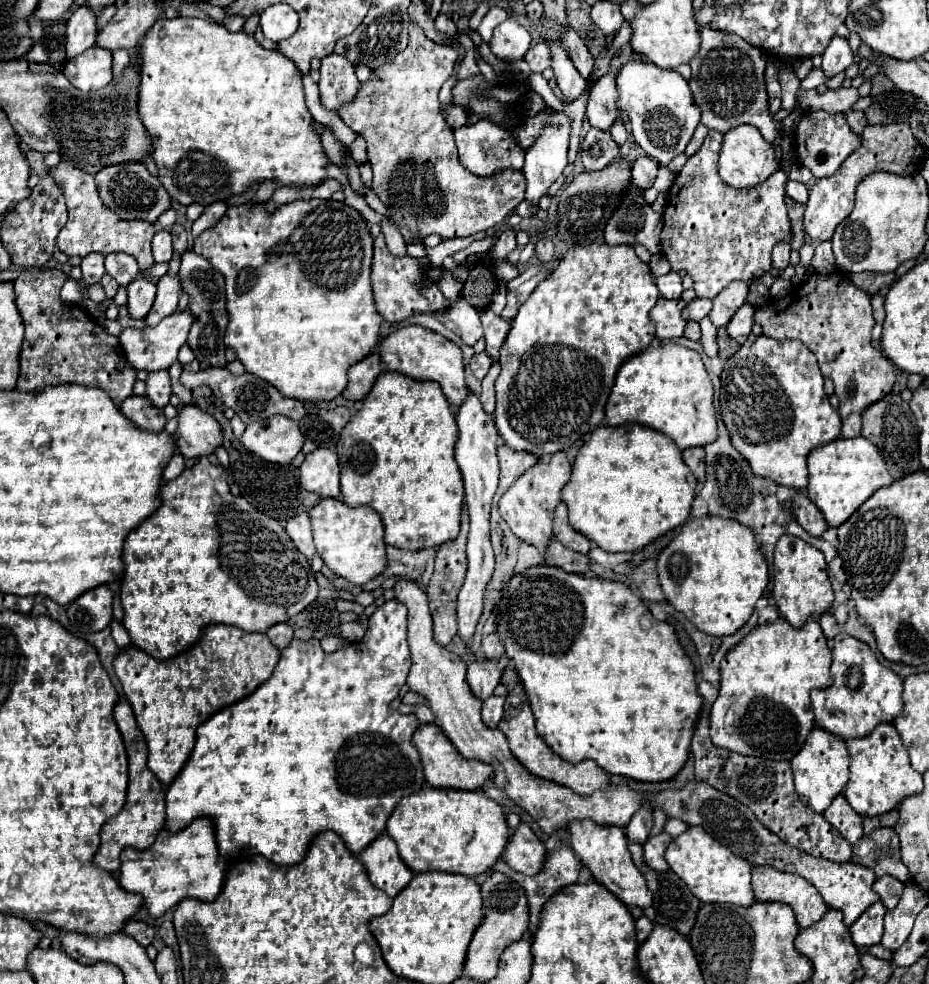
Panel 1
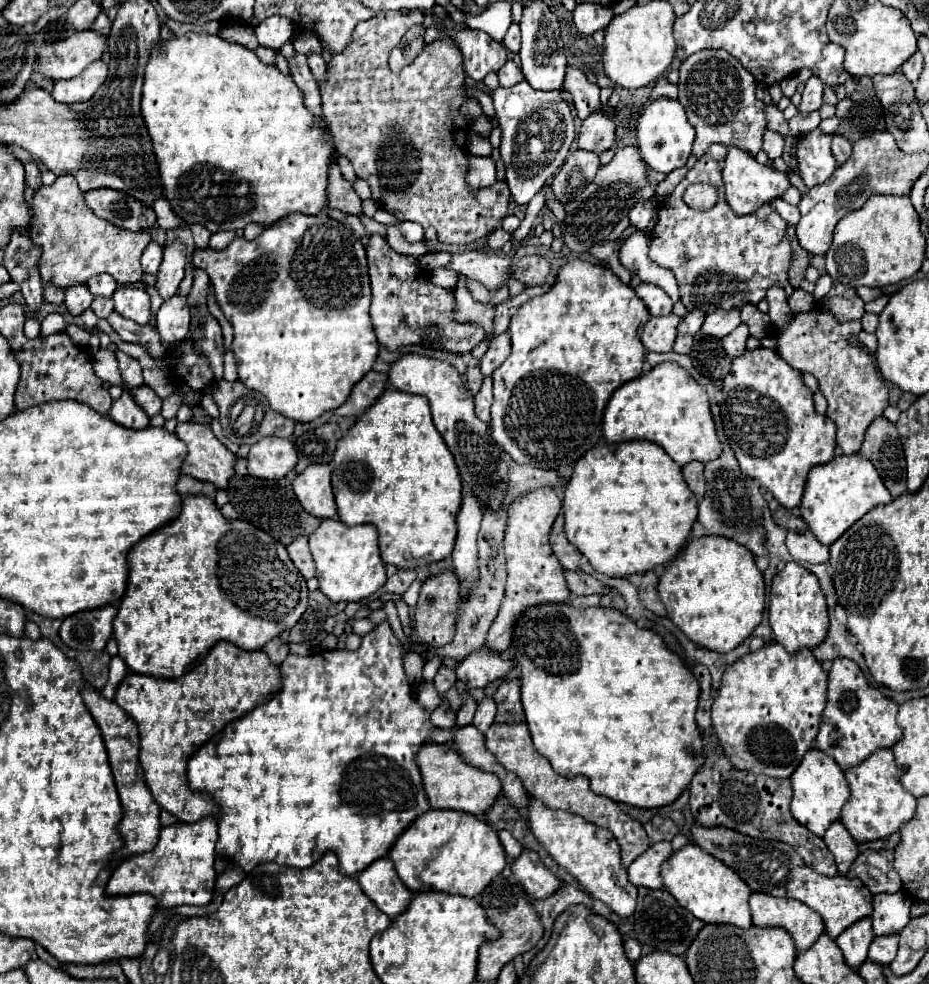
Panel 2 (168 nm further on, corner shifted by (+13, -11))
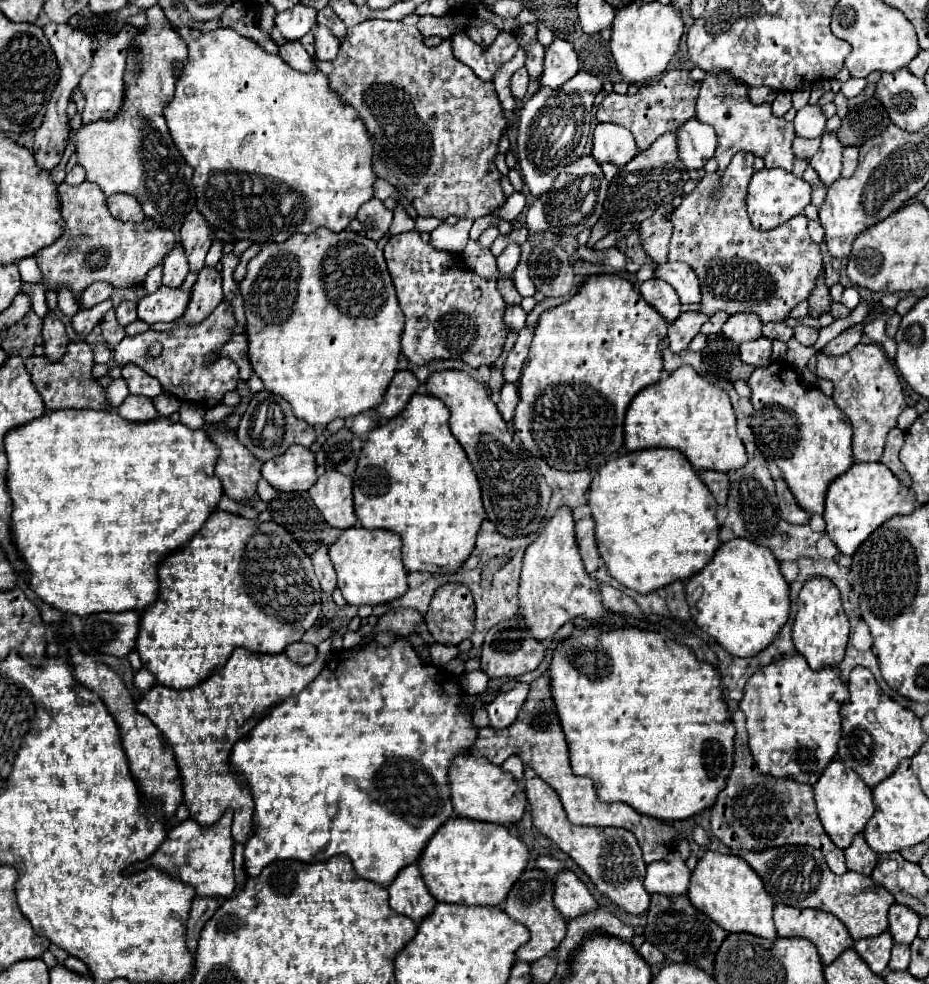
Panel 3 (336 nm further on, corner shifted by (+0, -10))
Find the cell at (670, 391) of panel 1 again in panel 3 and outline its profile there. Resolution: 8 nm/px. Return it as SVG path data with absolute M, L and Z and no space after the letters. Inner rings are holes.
M687 365L679 367L667 379L663 379L655 385L649 385L635 395L635 399L631 401L627 415L625 415L625 447L629 451L639 451L639 449L649 449L649 447L677 449L689 459L689 463L697 471L711 469L711 471L727 473L727 471L739 469L747 463L745 445L737 437L737 431L735 431L735 411L731 407L729 395L723 389L719 389L717 385L713 385L707 379L703 379L701 375L697 375L695 369L687 367Z

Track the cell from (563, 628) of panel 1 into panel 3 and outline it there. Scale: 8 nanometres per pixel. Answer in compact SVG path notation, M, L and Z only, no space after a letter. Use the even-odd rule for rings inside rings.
M591 627L591 629L575 629L573 637L559 643L549 667L551 673L551 691L553 701L563 725L563 731L569 741L569 753L571 753L571 767L575 775L585 775L593 779L597 797L607 803L627 803L637 813L657 817L661 821L683 821L689 819L705 809L711 809L715 805L717 793L723 791L727 777L733 767L735 757L735 727L729 721L729 705L723 699L723 687L721 687L721 675L711 663L701 663L693 655L693 651L685 645L677 645L675 641L655 633L655 631L641 631L635 627L623 627L623 629L611 629L611 627Z

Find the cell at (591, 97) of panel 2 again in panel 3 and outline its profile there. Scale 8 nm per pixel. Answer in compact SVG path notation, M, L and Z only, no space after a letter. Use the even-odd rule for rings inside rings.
M685 69L665 71L659 81L647 83L635 95L609 93L597 109L597 121L599 123L617 123L617 125L627 127L633 133L637 147L641 151L645 151L647 147L651 147L651 143L659 135L675 131L675 127L679 127L679 123L685 123L685 119L695 117L697 95L699 95L699 81L693 81L689 71L685 71Z

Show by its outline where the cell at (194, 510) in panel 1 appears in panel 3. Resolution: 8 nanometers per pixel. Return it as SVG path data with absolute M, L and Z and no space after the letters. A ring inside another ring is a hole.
M215 511L207 519L207 523L201 527L201 531L187 543L185 549L175 551L173 555L163 559L163 563L159 565L159 583L161 583L161 589L159 589L157 601L153 605L149 605L145 609L145 613L141 615L141 631L139 631L139 639L137 639L137 653L141 657L143 667L147 671L151 671L161 685L171 687L171 689L191 689L191 687L199 685L201 681L211 677L217 669L221 669L227 663L227 659L231 657L233 649L237 649L237 647L245 647L249 651L269 653L269 655L283 653L287 645L291 645L295 641L301 641L303 633L313 627L313 623L317 621L319 611L321 611L321 587L319 587L319 581L315 577L313 563L311 563L309 555L299 547L299 543L295 543L295 539L289 535L289 531L285 527L273 523L273 521L259 523L259 527L257 527L255 521L233 515L233 513L225 513L225 511Z

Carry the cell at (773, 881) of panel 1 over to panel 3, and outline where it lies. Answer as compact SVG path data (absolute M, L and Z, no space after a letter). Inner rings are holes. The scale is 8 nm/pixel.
M775 905L773 917L779 937L803 937L811 941L825 965L833 963L855 943L851 935L847 935L843 923L839 923L839 919L827 911Z

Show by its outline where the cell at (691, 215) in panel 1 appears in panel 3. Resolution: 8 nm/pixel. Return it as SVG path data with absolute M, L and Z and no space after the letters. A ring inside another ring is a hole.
M737 153L723 173L707 173L697 183L695 191L683 197L681 205L671 213L673 237L669 261L683 261L697 273L703 293L701 311L705 315L713 315L715 311L727 311L729 315L747 311L759 315L761 323L779 323L789 317L793 307L797 307L801 301L807 301L813 293L817 277L823 269L823 253L807 233L809 219L805 215L797 215L785 225L771 231L759 231L751 225L751 219L747 215L747 183L753 175L753 159L755 157L751 153ZM715 191L719 191L717 201L711 197Z

